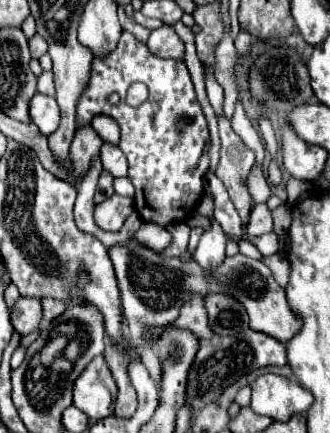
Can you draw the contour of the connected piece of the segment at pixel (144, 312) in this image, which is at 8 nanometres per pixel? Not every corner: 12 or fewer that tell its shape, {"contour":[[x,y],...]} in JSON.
{"contour":[[135,240],[111,248],[129,338],[161,380],[145,334],[193,292],[233,294],[249,326],[283,344],[299,318],[261,260],[213,274]]}

